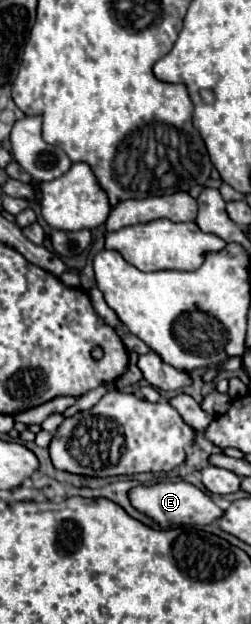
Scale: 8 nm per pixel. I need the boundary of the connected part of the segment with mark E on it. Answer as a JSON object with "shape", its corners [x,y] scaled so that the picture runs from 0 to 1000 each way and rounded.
{"shape":[[[633,772],[610,779],[538,779],[506,788],[514,804],[538,817],[586,824],[649,846],[689,843],[753,843],[753,840],[849,840],[865,827],[880,827],[880,814],[849,808],[849,801],[809,792],[793,782],[745,772]]]}

